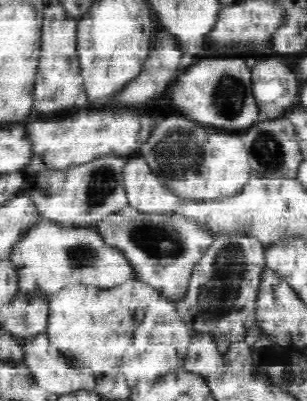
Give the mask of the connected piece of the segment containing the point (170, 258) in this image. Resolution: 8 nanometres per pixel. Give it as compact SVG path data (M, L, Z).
M129 204L113 214L107 214L96 226L109 246L118 248L127 256L131 266L137 268L135 272L141 280L161 288L163 296L173 296L175 301L187 294L193 269L214 240L208 226L192 216L179 214L178 211L173 214L141 212Z

